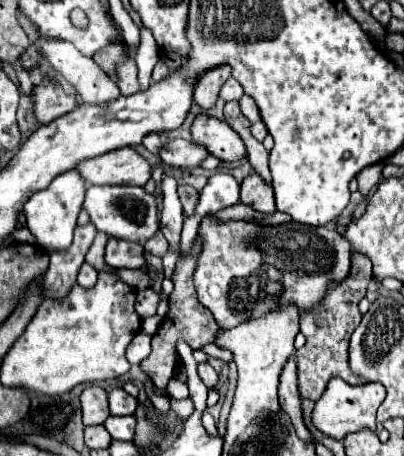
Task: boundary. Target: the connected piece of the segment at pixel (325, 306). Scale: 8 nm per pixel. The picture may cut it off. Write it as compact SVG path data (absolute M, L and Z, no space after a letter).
M353 253L351 255L351 273L345 277L345 281L339 281L337 285L329 285L325 293L325 301L321 305L315 305L309 309L309 313L301 313L301 333L307 337L307 343L297 349L297 371L299 371L299 395L303 399L317 401L321 393L327 387L327 381L331 377L341 377L349 385L365 385L365 377L357 377L347 363L347 349L349 349L349 337L353 329L361 321L359 313L359 301L365 297L367 285L371 281L371 261L361 255Z

